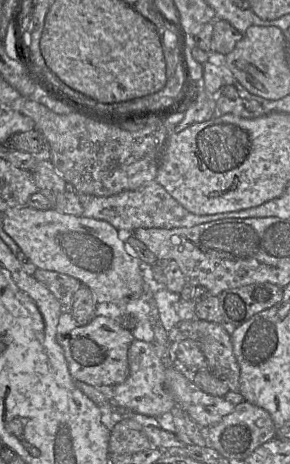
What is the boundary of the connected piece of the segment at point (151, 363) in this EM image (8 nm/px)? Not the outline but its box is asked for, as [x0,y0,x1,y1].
[96,339,236,428]

